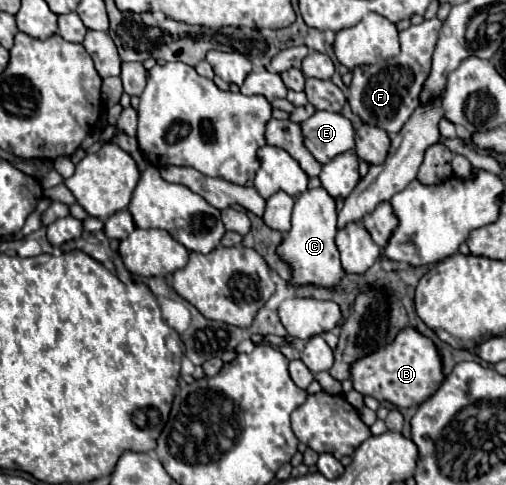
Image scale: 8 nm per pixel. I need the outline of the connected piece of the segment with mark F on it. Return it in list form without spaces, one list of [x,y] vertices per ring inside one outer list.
[[[429,19],[421,25],[411,25],[399,33],[401,53],[387,61],[377,61],[373,65],[363,65],[353,69],[353,81],[349,85],[349,105],[363,123],[381,127],[387,133],[397,133],[417,109],[417,95],[421,95],[421,83],[429,75],[429,63],[437,45],[437,35],[441,21]]]

